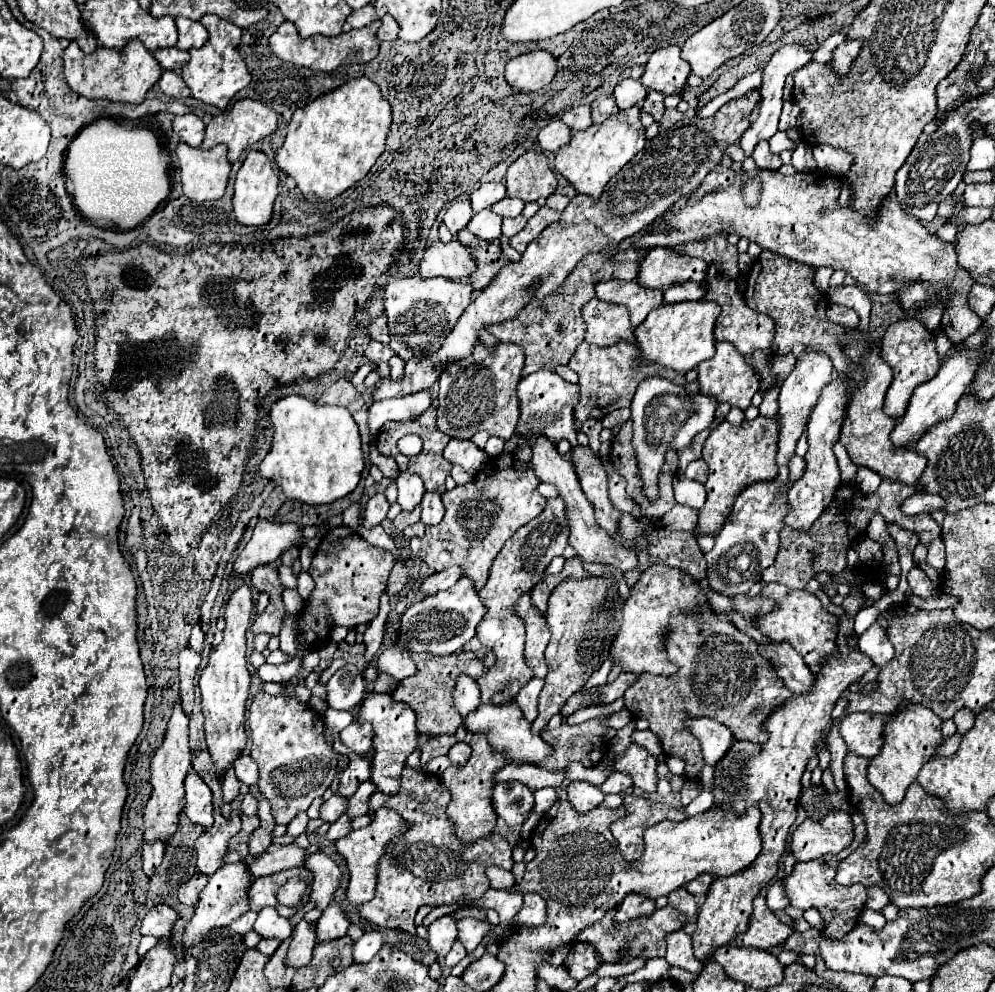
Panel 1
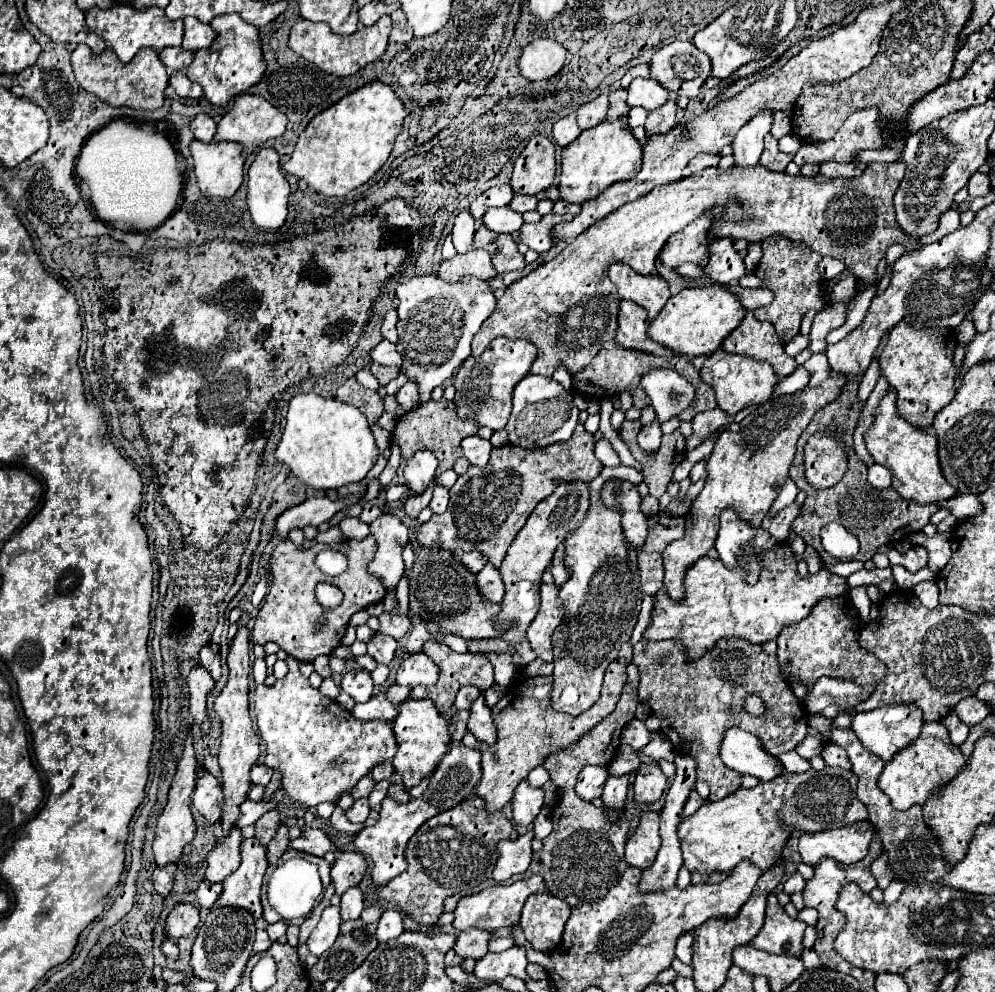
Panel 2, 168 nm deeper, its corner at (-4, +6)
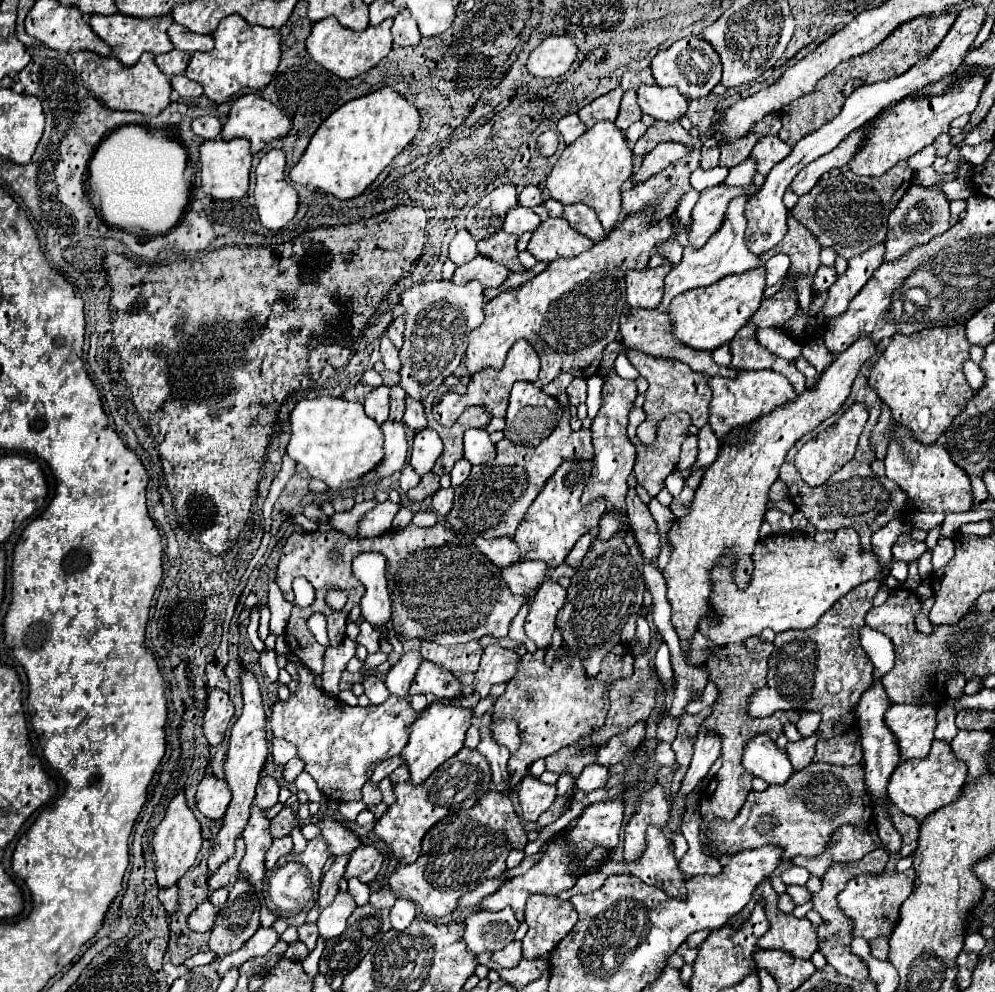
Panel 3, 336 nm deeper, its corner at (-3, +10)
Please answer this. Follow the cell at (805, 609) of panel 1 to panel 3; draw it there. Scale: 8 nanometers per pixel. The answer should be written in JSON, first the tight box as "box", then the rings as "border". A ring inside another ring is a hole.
{"box":[749,580,879,766],"border":[[[869,580],[853,588],[849,594],[845,594],[841,600],[837,600],[815,626],[807,630],[787,630],[777,634],[775,638],[775,650],[769,658],[769,674],[767,674],[767,686],[759,692],[753,692],[749,696],[749,716],[753,718],[767,718],[767,714],[773,714],[775,710],[817,710],[823,714],[823,720],[819,724],[819,740],[817,740],[817,752],[813,762],[827,762],[837,766],[853,766],[859,764],[863,758],[861,752],[861,736],[857,732],[857,716],[853,716],[853,704],[857,704],[857,696],[865,688],[869,688],[869,680],[873,680],[873,662],[869,660],[867,652],[861,648],[859,642],[859,628],[865,624],[865,614],[873,606],[873,596],[879,590],[879,580]]]}

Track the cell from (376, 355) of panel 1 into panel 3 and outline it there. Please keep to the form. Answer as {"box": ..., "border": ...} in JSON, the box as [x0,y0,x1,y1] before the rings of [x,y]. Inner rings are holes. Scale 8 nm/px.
{"box":[381,338,401,372],"border":[[[381,338],[381,360],[383,360],[387,370],[399,372],[401,364],[399,364],[399,358],[397,358],[397,348],[391,344],[389,338]]]}

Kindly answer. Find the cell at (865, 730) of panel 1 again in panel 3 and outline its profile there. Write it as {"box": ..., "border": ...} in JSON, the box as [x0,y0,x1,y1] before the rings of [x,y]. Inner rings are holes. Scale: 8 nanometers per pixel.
{"box":[885,704,935,760],"border":[[[891,704],[885,712],[885,724],[899,744],[901,760],[921,758],[929,754],[935,730],[933,706],[921,704]]]}

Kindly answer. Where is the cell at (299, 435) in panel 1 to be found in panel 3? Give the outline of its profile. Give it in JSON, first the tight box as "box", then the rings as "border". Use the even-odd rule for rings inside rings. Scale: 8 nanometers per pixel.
{"box":[287,398,383,490],"border":[[[313,398],[299,400],[289,414],[291,440],[287,454],[301,464],[311,478],[323,480],[331,490],[357,486],[361,476],[371,472],[383,456],[383,436],[375,420],[371,420],[359,402],[345,398]]]}

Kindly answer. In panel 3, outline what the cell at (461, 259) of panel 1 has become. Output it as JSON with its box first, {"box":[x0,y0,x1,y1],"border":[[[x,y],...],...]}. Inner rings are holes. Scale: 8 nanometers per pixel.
{"box":[451,254,509,288],"border":[[[477,254],[467,264],[457,266],[451,282],[453,284],[465,284],[469,280],[479,280],[485,288],[497,288],[507,278],[507,274],[509,274],[509,270],[503,264],[491,260],[483,254]]]}

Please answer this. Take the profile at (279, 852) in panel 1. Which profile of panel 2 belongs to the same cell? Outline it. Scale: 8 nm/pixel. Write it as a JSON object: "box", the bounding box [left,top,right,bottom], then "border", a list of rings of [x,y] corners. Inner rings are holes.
{"box":[290,828,338,856],"border":[[[306,828],[302,838],[292,840],[290,848],[314,854],[314,856],[324,856],[326,852],[336,852],[338,848],[332,844],[332,840],[328,838],[328,834],[324,830],[318,828]]]}

